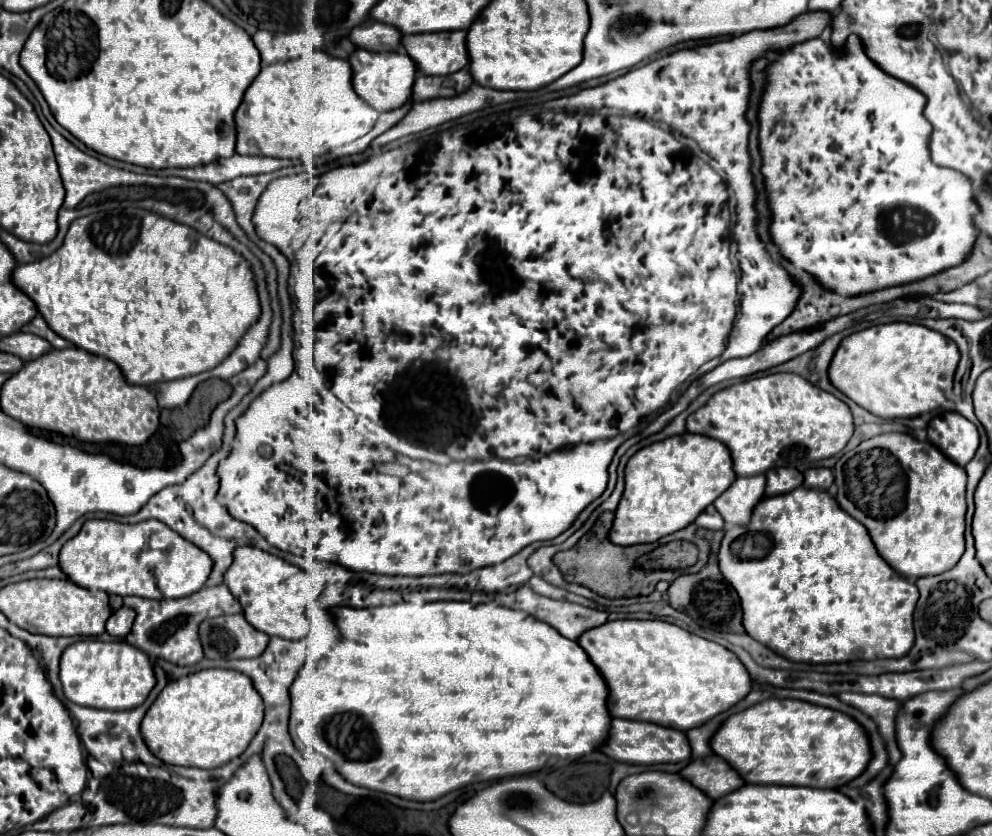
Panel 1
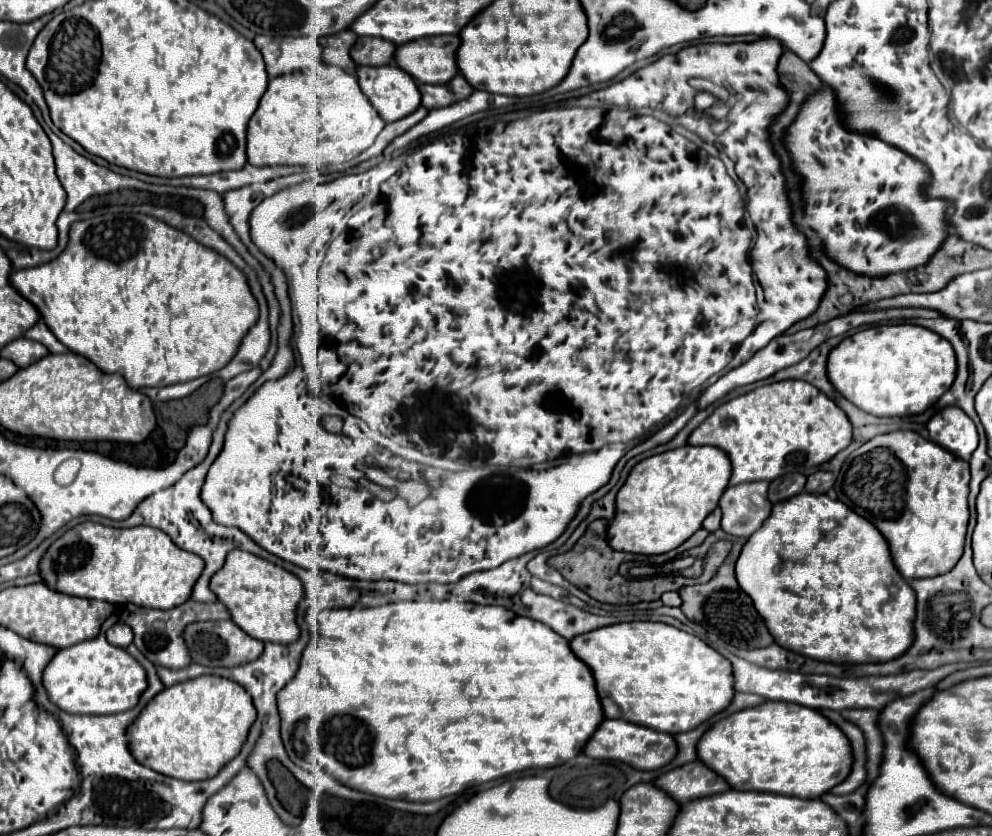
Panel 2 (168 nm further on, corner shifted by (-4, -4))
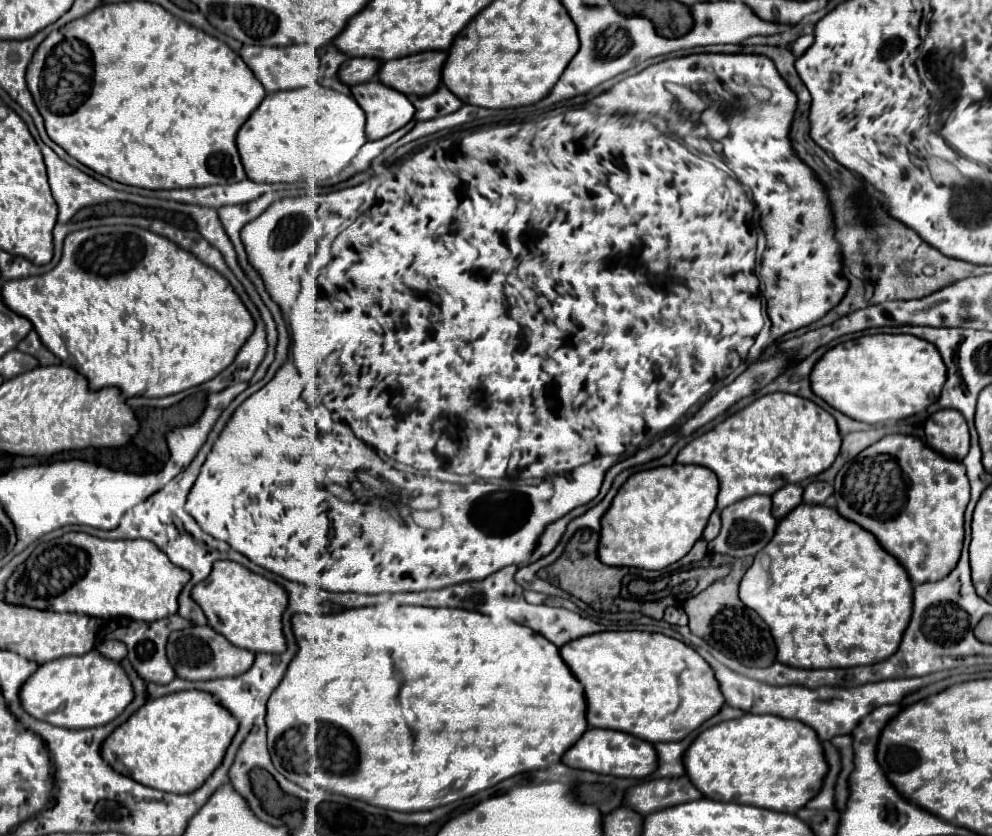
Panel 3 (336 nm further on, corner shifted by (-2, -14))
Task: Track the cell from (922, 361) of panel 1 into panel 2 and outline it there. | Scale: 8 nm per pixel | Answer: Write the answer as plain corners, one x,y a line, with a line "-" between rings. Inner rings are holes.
882,325
846,337
828,357
828,379
840,395
878,417
904,417
930,409
956,377
952,345
918,325

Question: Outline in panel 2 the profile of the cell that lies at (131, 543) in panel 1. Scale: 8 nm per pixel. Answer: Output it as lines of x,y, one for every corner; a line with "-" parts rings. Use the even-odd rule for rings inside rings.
90,521
76,525
58,541
54,541
40,561
40,575
44,583
60,593
86,597
86,599
102,599
116,605
136,603
140,607
154,607
154,609
172,609
188,601
192,597
192,589
198,577
202,575
202,571
204,571
204,559
196,557
194,553
176,549
176,545
172,545
172,539
160,529
152,529
148,525
114,529

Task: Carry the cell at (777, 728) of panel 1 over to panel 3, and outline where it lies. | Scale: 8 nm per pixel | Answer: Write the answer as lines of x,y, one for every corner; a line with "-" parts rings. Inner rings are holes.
742,715
702,731
682,755
694,787
714,801
742,803
780,813
802,809
822,787
828,771
816,731
776,715

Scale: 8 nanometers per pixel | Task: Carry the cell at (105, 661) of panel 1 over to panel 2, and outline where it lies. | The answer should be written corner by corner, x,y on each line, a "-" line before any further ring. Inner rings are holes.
116,612
102,623
96,639
60,649
44,669
44,687
60,709
82,715
110,715
128,711
138,703
140,695
148,687
144,667
122,647
110,645
105,635
118,620
119,613

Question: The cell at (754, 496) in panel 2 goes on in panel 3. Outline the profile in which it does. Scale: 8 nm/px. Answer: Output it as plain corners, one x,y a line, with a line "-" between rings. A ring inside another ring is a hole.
752,495
746,497
722,511
722,531
720,535
708,543
710,553
722,553
730,557
748,557
762,551
772,539
776,529
776,519
772,517
772,501
768,495

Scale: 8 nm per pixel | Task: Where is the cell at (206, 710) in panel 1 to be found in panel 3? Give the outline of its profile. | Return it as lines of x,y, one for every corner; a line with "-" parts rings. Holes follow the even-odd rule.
178,691
158,699
148,699
126,723
116,727
106,741
102,741
102,759
120,775
126,775
146,787
166,793
192,793
198,789
212,771
222,763
226,747
238,731
238,723
230,711
222,709
210,693
202,691

